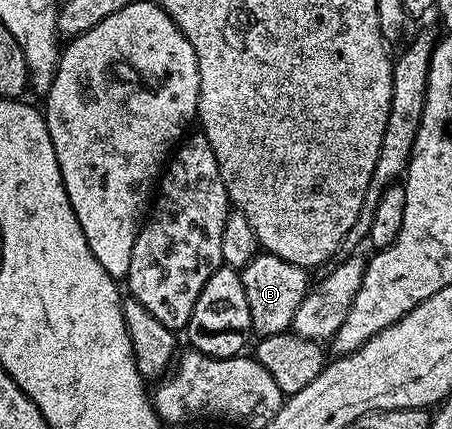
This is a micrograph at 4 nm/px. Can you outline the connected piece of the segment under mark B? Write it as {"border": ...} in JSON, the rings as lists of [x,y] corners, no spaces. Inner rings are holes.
{"border":[[[262,251],[254,260],[247,262],[247,266],[240,269],[243,282],[243,294],[247,294],[247,310],[251,310],[251,326],[258,337],[274,336],[290,331],[293,327],[295,310],[299,310],[299,302],[311,291],[310,273],[306,269],[295,266],[278,256],[272,256],[270,252]]]}

